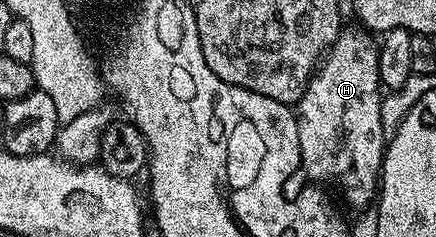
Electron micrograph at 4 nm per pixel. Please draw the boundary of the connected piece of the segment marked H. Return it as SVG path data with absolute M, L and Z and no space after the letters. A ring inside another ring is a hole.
M342 29L295 103L295 113L301 149L300 173L305 173L310 183L325 188L334 186L347 205L361 212L372 207L379 194L387 132L381 124L383 87L375 38L367 29L356 29Z

